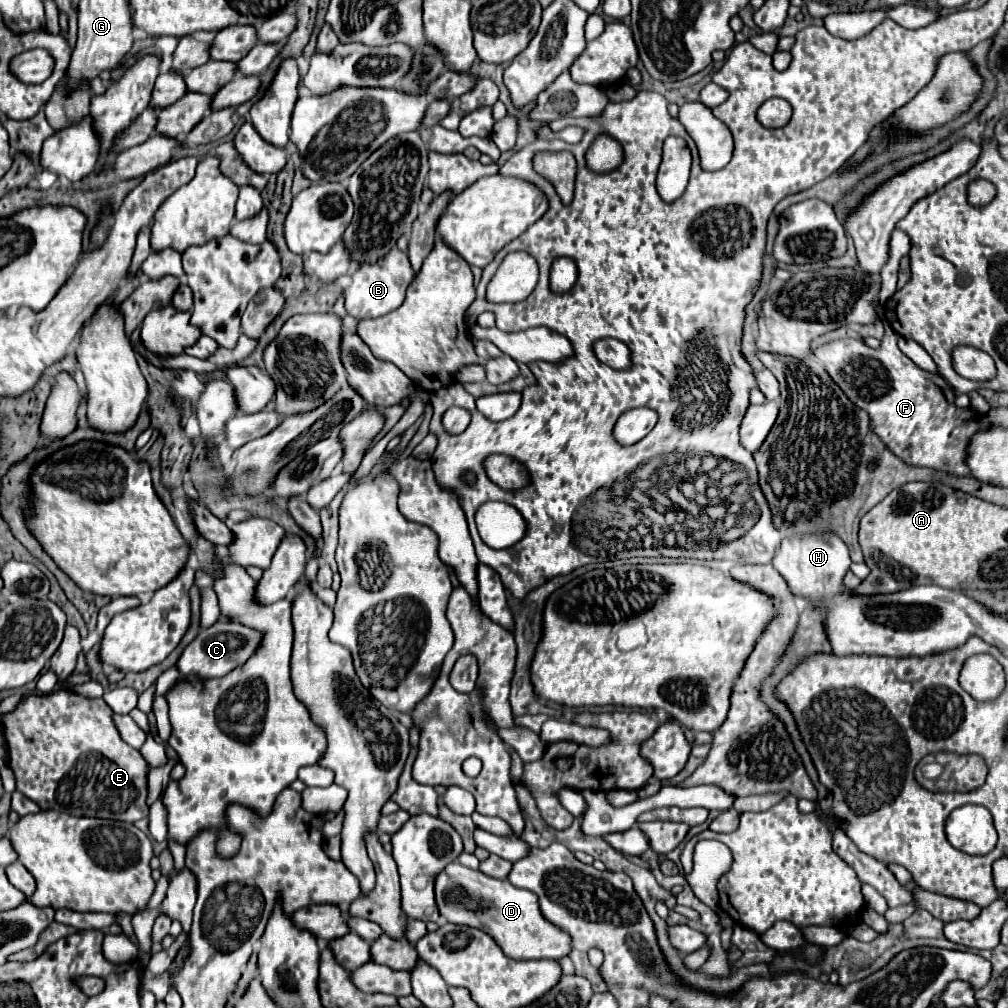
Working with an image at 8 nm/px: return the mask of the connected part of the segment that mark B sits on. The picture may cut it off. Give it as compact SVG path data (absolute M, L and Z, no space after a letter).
M392 249L384 261L376 261L376 265L362 265L354 275L352 275L352 285L344 291L346 297L346 311L360 319L376 319L382 317L394 309L398 309L404 303L406 289L410 281L414 279L414 271L410 267L410 261L406 253L400 249Z

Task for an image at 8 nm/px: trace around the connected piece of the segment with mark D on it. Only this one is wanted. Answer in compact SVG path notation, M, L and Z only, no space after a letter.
M460 863L446 865L436 875L436 903L442 917L450 923L462 923L468 927L484 929L496 939L504 955L512 959L560 959L572 951L568 935L552 927L538 907L538 897L532 891L518 889L508 881L488 877L476 869L464 867Z

